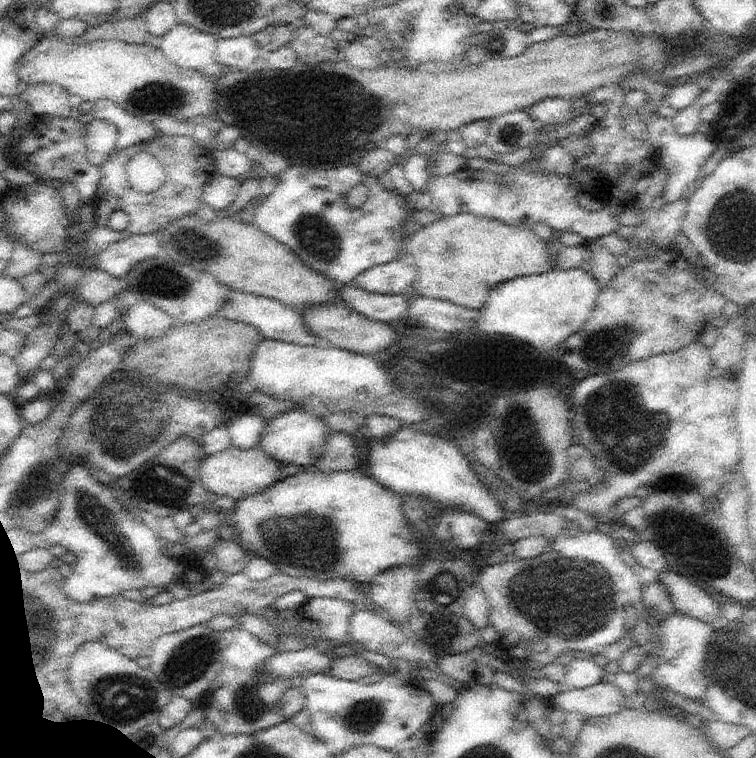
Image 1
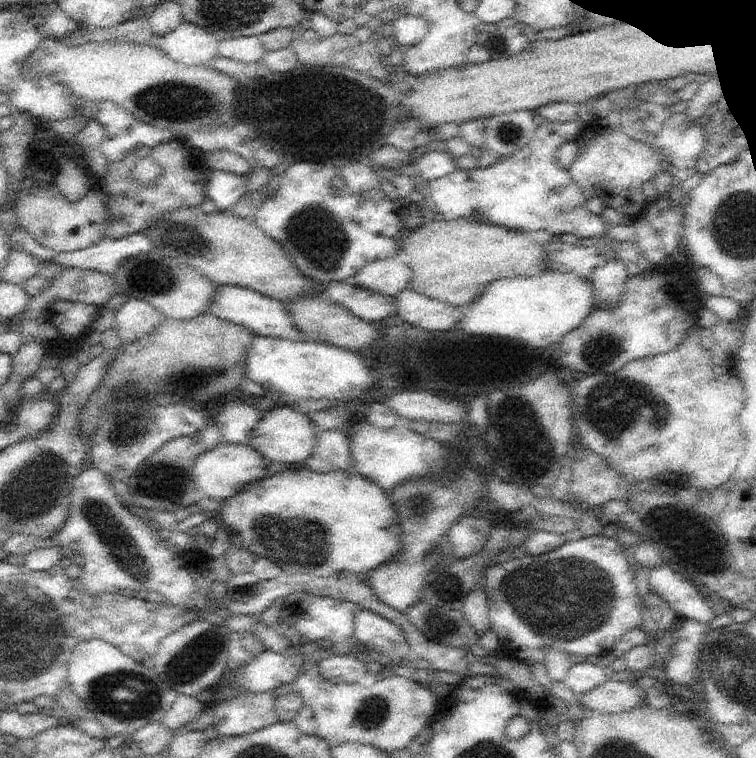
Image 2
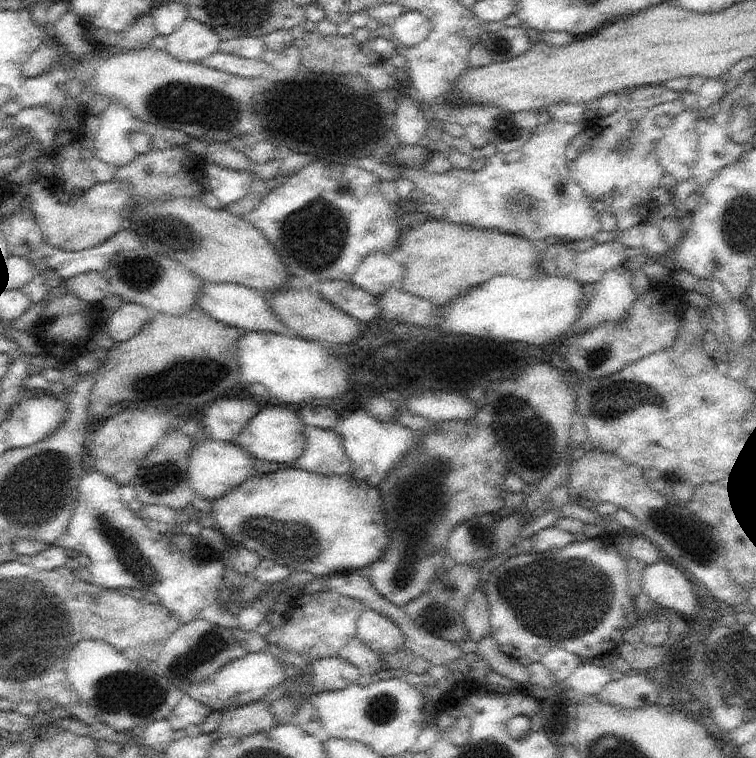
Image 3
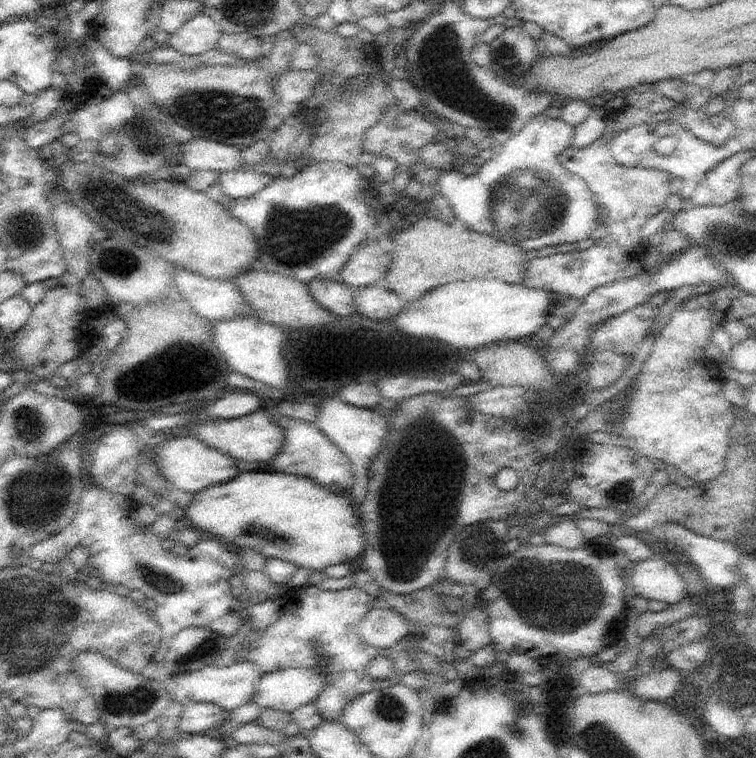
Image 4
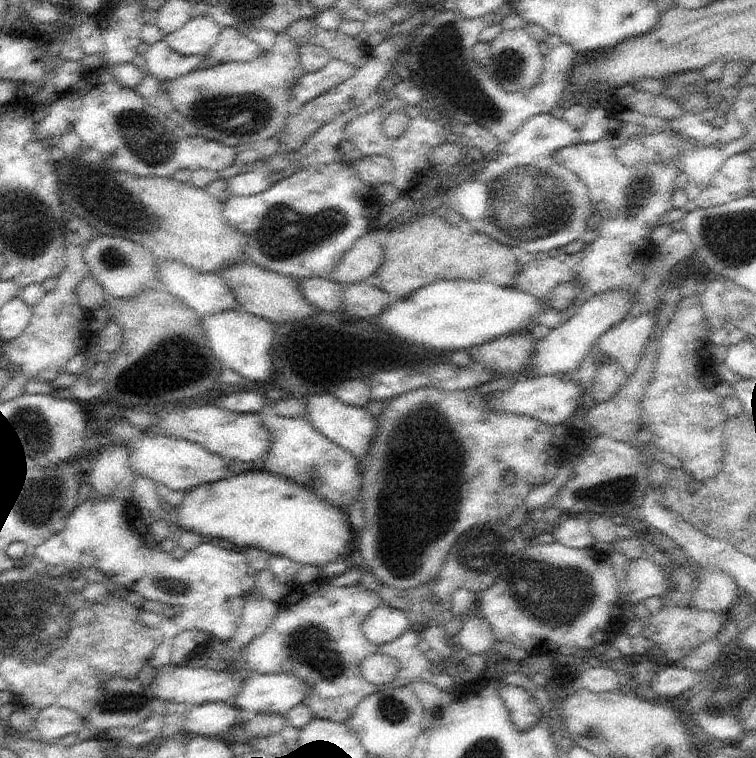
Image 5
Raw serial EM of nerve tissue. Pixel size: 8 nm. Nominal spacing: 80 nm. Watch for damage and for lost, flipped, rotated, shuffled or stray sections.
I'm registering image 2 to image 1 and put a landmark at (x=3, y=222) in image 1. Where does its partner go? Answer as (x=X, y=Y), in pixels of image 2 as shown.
(x=3, y=222)

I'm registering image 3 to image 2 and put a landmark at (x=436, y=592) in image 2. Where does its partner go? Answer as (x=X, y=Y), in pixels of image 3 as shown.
(x=436, y=592)

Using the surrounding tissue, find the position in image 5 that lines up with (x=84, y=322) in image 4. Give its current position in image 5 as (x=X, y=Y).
(x=84, y=322)

